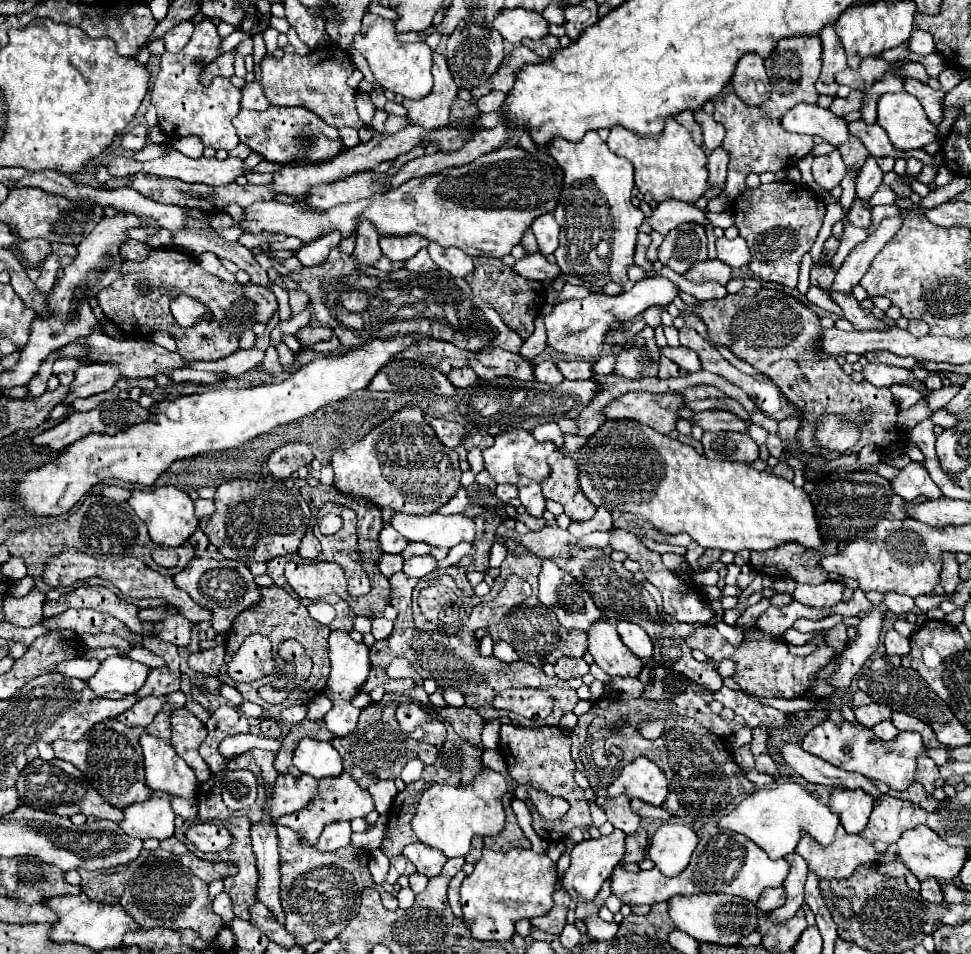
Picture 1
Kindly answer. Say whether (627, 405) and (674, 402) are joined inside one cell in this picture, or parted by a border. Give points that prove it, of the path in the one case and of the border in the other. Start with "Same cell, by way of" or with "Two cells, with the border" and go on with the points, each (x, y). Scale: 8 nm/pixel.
Same cell, by way of (637, 405)

